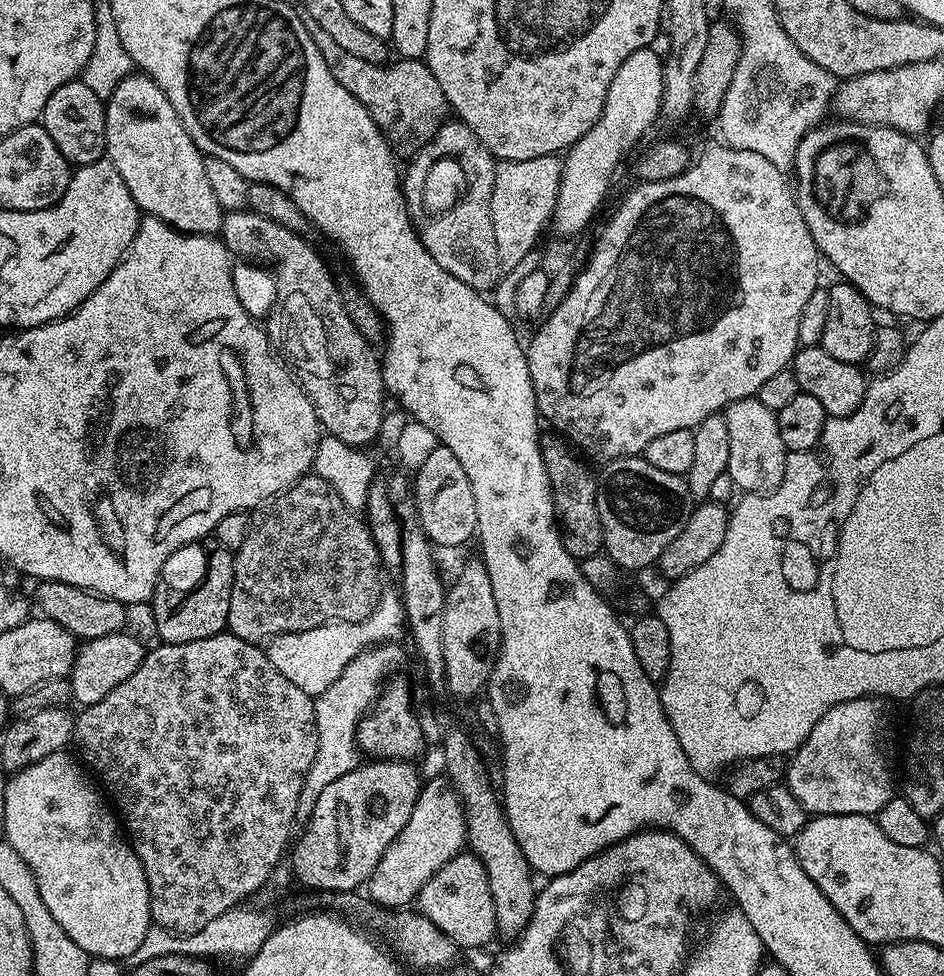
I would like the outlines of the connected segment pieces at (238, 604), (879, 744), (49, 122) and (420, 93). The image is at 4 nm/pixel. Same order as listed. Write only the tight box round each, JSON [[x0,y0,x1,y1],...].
[[227,474,382,645],[786,696,894,817],[42,78,106,166],[304,16,450,157]]

